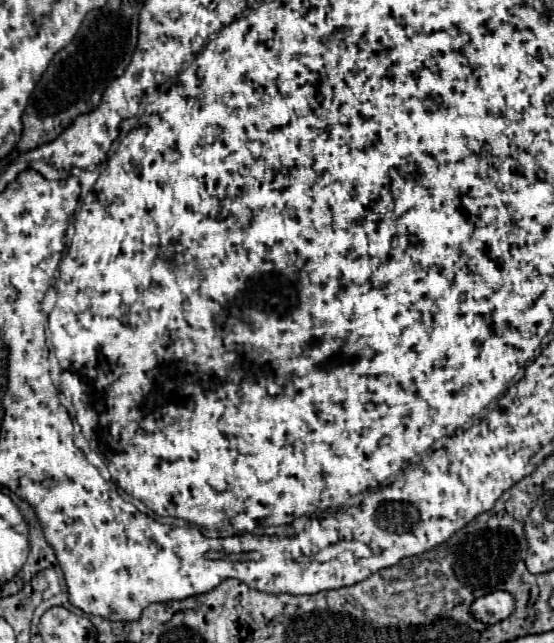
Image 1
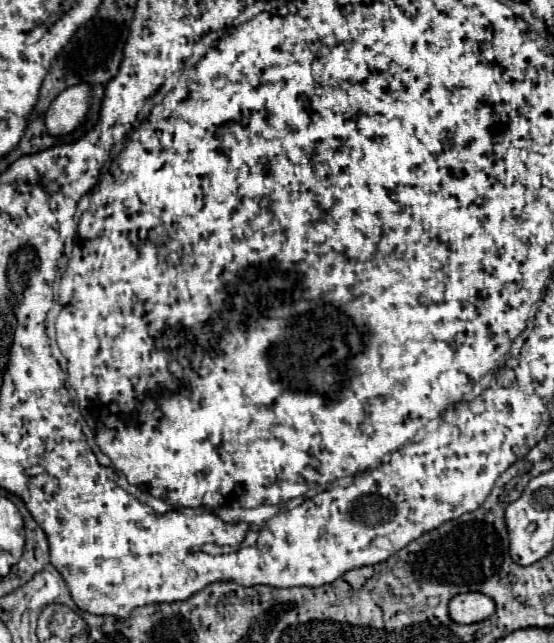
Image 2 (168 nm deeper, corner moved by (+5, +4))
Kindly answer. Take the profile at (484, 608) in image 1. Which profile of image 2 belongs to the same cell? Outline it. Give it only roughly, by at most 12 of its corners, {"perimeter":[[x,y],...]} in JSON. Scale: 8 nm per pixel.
{"perimeter":[[463,593],[449,601],[455,623],[479,623],[495,603],[483,593]]}

